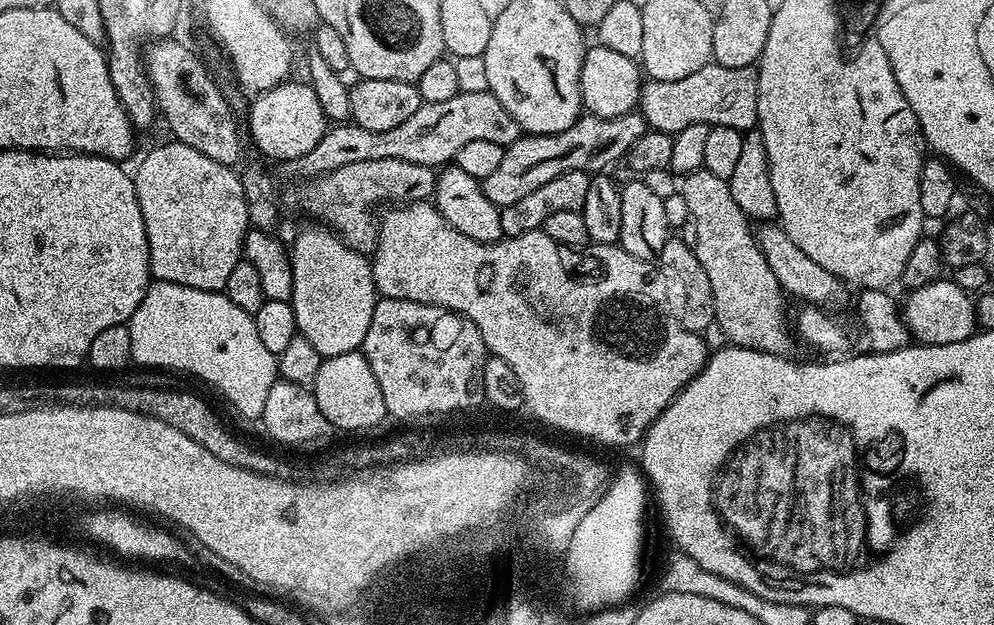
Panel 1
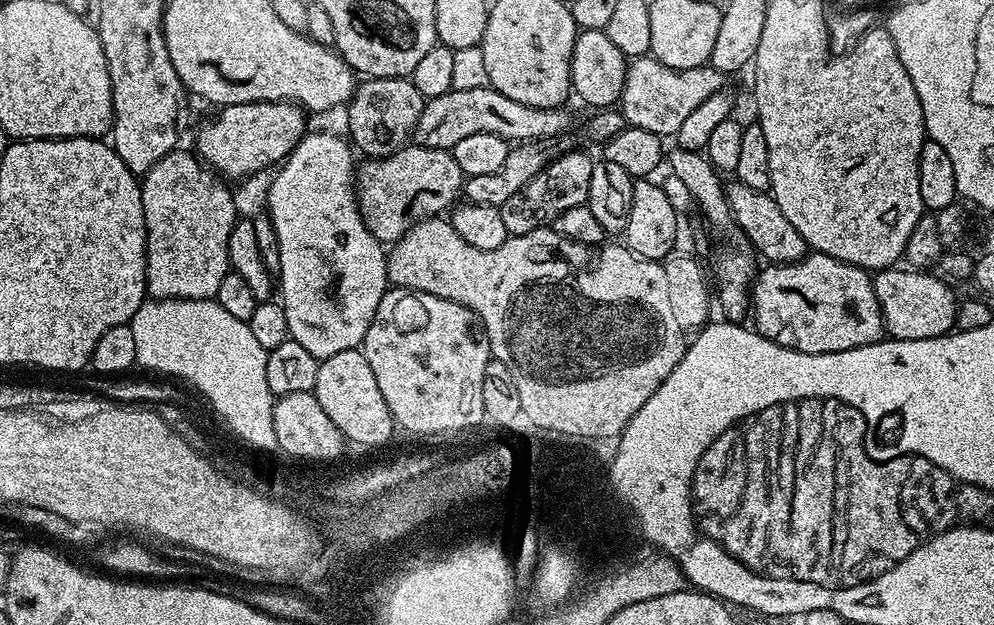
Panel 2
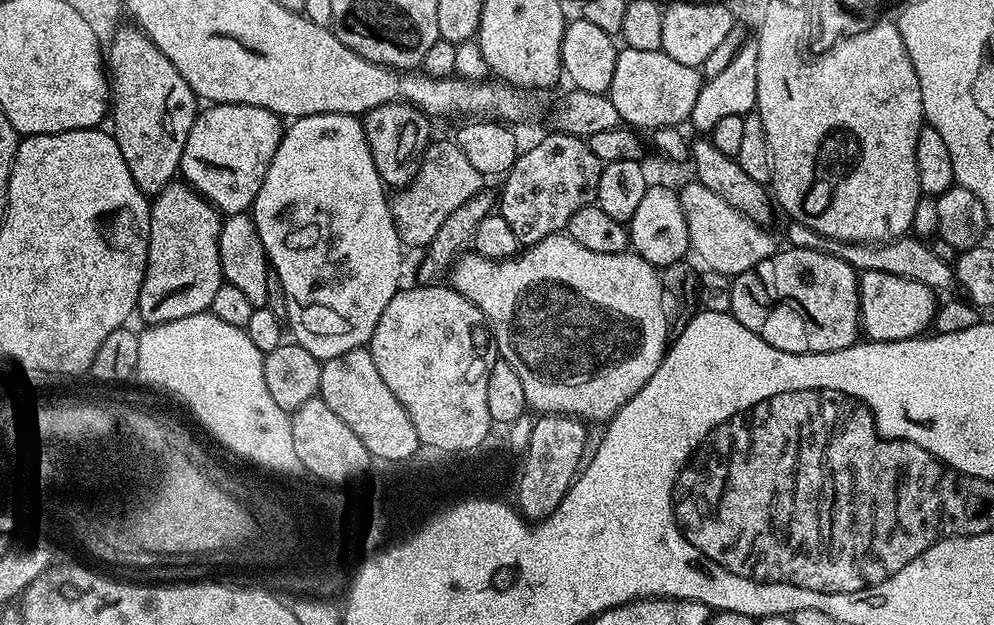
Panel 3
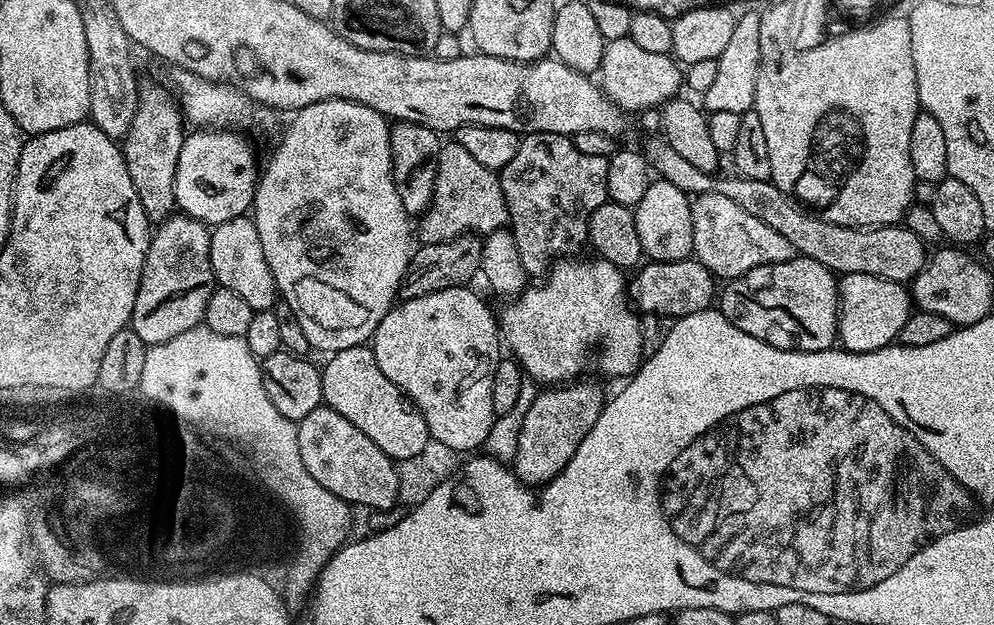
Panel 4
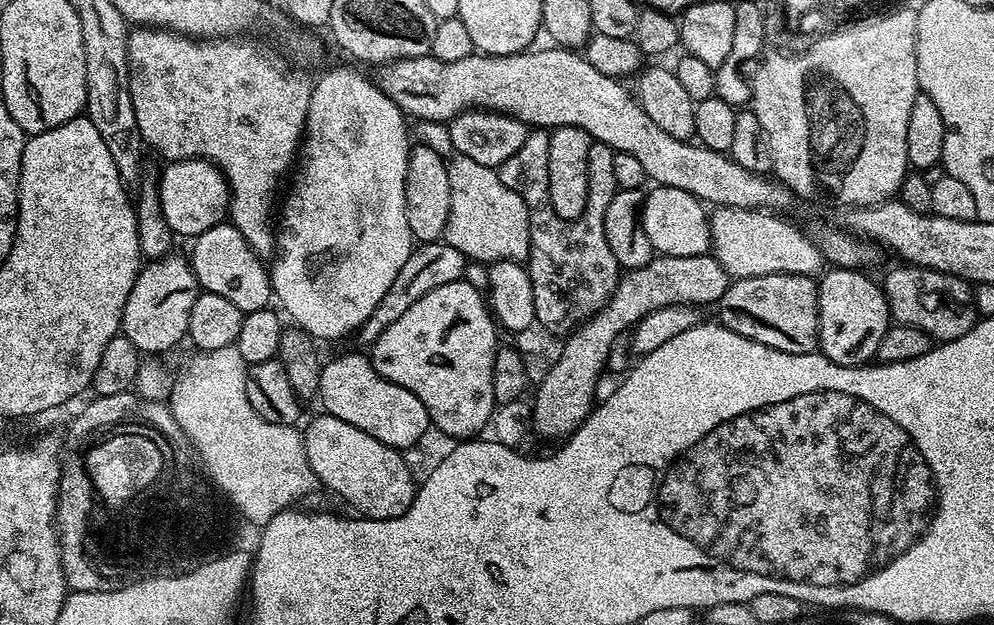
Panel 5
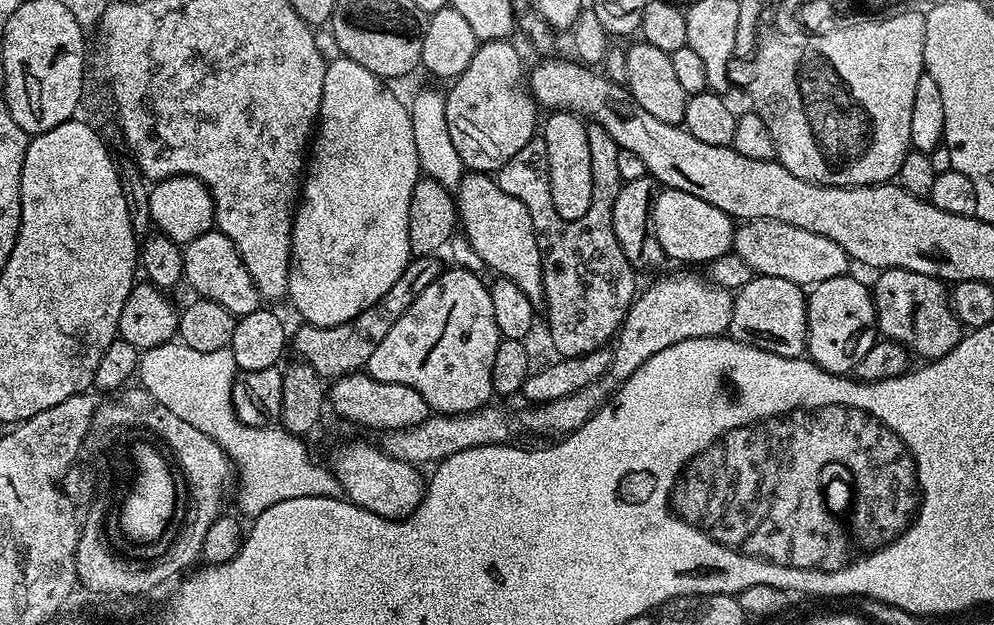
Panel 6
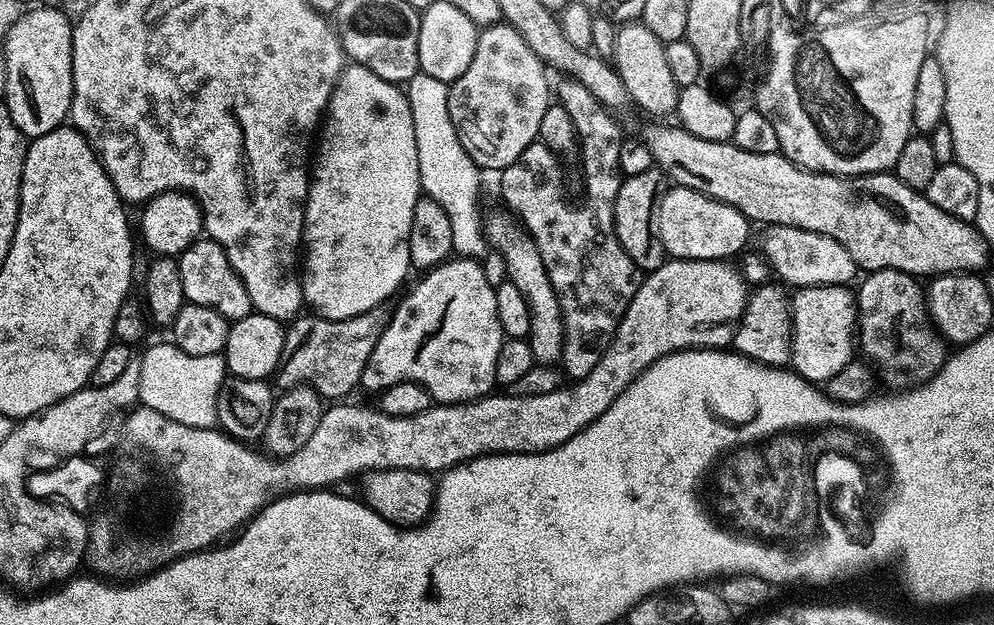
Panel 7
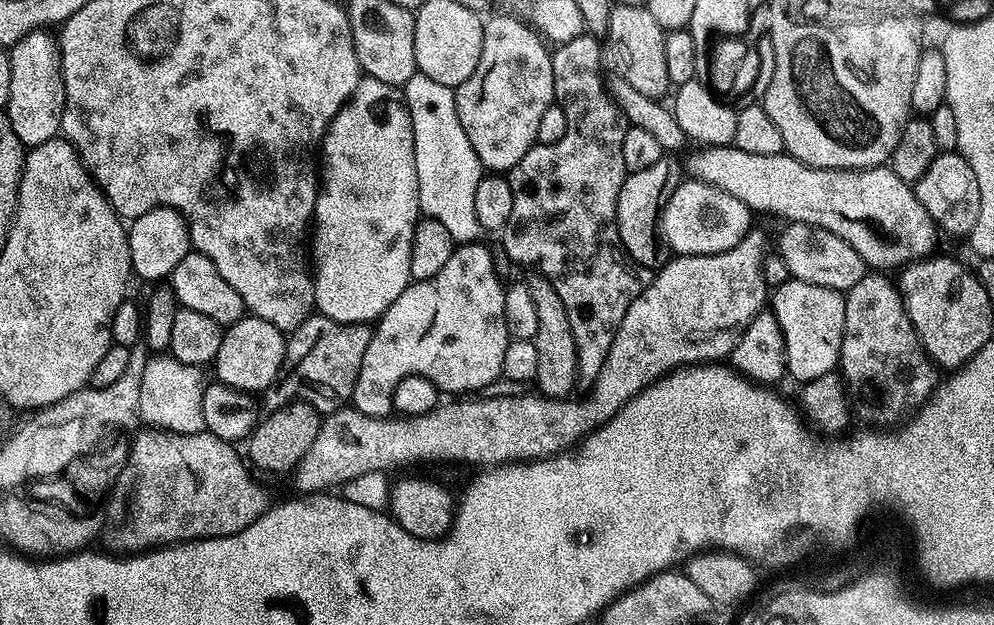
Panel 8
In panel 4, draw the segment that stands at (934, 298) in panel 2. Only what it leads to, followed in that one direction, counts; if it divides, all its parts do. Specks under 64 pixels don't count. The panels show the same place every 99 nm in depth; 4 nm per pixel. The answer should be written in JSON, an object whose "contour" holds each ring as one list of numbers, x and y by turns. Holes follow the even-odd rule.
{"contour":[[844,274,839,277,840,312,836,316,836,335,843,351,866,354,893,343,899,337,914,305,903,283,888,281,873,274]]}

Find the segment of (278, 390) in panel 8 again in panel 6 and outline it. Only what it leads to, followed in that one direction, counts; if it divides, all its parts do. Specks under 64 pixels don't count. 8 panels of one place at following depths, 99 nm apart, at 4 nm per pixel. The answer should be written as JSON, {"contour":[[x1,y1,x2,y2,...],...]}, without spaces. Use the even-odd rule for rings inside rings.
{"contour":[[439,255,418,256,409,259,398,282,394,282,394,286,390,286,390,290,386,290,380,303,374,308,367,308,350,322,342,322,338,326,329,328,301,323,300,329,293,336,291,333,291,351,293,348,300,355,297,357,302,358,303,363,309,364,321,378,335,378,361,371,367,365,370,354,374,354,378,342,382,342,382,338,386,338,390,326,394,326,394,322,398,322,398,318,402,318,402,314,420,297,422,290,426,290,426,286,430,286,438,279,442,271,440,259]]}

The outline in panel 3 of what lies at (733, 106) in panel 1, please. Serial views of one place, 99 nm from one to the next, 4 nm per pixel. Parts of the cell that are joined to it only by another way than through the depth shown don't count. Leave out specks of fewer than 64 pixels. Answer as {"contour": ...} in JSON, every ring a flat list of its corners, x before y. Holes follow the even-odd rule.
{"contour":[[624,46,617,51,614,78,606,95,618,110,621,121,633,129,677,127,691,117,701,83,700,68,682,66,682,62,674,62,663,50,634,50]]}

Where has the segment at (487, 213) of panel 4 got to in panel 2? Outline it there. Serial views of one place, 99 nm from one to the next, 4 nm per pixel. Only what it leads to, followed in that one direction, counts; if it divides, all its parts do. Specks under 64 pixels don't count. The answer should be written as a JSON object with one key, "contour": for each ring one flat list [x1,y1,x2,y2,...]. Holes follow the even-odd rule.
{"contour":[[415,142,389,156,363,162,356,173,356,203,370,234,385,246,401,240,418,222,447,213,457,203,466,179,464,172,458,170,451,151,428,149]]}

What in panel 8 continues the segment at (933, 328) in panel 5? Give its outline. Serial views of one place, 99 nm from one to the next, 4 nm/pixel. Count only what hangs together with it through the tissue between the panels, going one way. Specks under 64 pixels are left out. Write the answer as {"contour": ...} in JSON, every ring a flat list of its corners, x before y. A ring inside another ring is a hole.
{"contour":[[866,274,853,288,849,288,845,298,846,322,844,337,840,347,839,375,844,381,850,412,864,426,900,426,929,403,938,387,937,365,933,364,924,347,920,345,918,334,910,322,904,308,904,300,897,287,884,274]]}

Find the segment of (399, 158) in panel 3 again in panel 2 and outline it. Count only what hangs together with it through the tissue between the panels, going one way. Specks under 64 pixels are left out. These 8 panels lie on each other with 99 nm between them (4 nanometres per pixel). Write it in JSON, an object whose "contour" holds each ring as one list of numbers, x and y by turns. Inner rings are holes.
{"contour":[[377,76,361,79,356,85,356,93,346,105,347,135,359,151,361,148,365,152,365,157,379,158,394,154,413,139,413,132,422,117,425,103,425,96,418,94,418,86,414,86,411,78]]}

